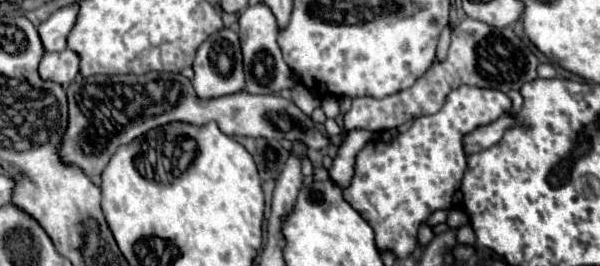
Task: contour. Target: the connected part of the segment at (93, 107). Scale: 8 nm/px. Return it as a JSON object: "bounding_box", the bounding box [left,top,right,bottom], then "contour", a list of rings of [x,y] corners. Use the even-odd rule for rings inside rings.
{"bounding_box":[61,72,331,176],"contour":[[[147,72],[147,74],[119,74],[119,76],[91,76],[67,86],[69,98],[69,128],[63,140],[61,154],[67,162],[75,162],[87,176],[101,174],[109,158],[119,146],[129,144],[149,128],[167,122],[203,124],[215,120],[229,136],[263,136],[287,138],[303,142],[309,150],[321,150],[331,144],[329,136],[317,128],[311,116],[305,116],[291,100],[281,96],[261,94],[229,94],[227,98],[213,98],[211,102],[199,98],[193,84],[183,74]]]}

